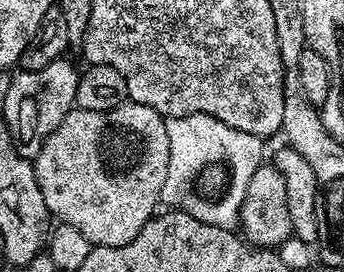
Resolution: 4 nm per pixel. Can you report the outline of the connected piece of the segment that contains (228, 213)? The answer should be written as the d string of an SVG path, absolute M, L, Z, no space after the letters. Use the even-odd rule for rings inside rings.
M202 112L168 117L165 125L169 157L167 178L163 178L161 204L191 214L199 218L199 222L207 222L211 226L234 231L240 225L243 197L247 194L247 182L251 182L251 174L255 174L257 167L266 159L266 141L255 134L235 130ZM220 160L229 163L224 192L216 198L205 198L209 200L200 200L199 197L193 196L193 184L195 188L201 173L207 166L220 165L222 163Z

